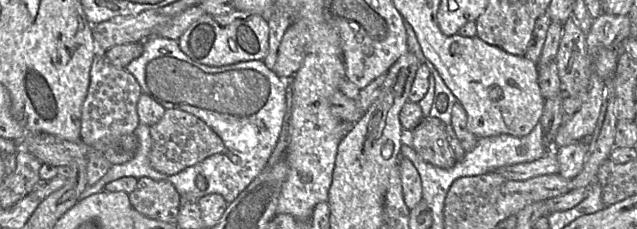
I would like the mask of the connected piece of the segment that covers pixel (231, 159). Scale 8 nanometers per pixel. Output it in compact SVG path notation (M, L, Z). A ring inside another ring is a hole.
M152 36L142 43L142 54L125 67L138 81L142 94L148 95L165 109L179 109L204 121L221 138L223 151L175 175L166 175L151 167L150 126L139 124L135 131L139 141L135 157L126 163L112 165L96 184L87 186L81 199L104 191L108 183L120 178L147 177L173 184L182 197L182 202L197 202L208 194L220 194L228 204L231 203L267 167L268 159L289 117L289 81L270 70L263 60L210 67L199 64L184 54L177 40ZM198 175L207 179L206 190L197 187L195 179Z

